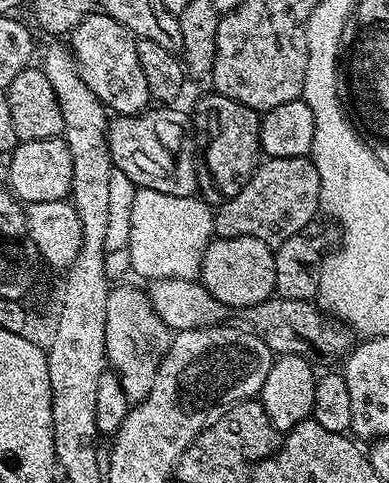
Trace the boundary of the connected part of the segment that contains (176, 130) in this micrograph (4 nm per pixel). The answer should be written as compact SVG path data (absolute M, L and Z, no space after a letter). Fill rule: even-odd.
M151 107L143 113L118 115L110 122L108 151L119 174L131 181L131 186L152 191L164 191L164 195L192 197L200 189L200 145L194 142L196 130L189 112L181 113L178 107Z

